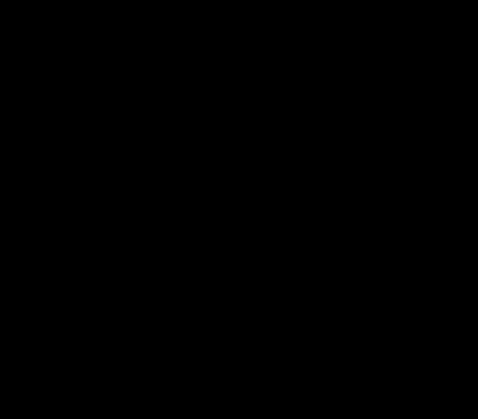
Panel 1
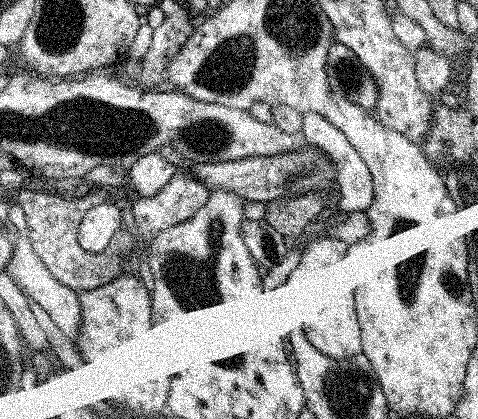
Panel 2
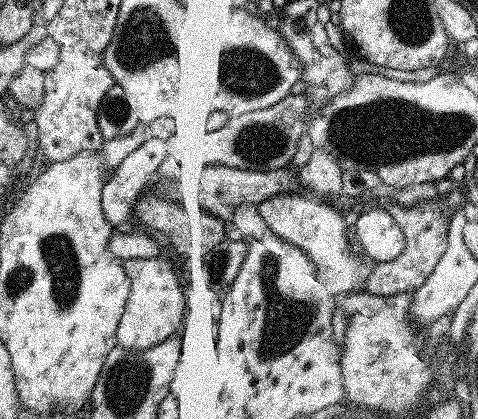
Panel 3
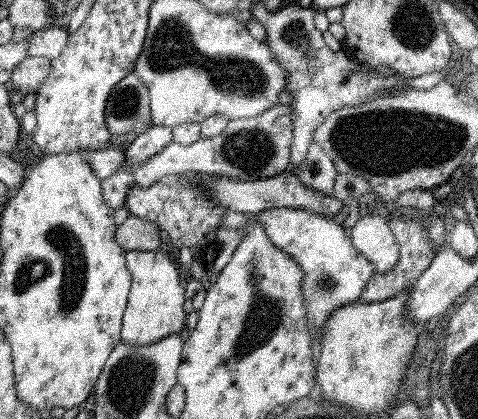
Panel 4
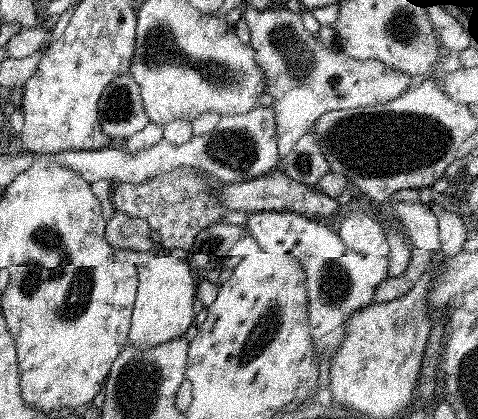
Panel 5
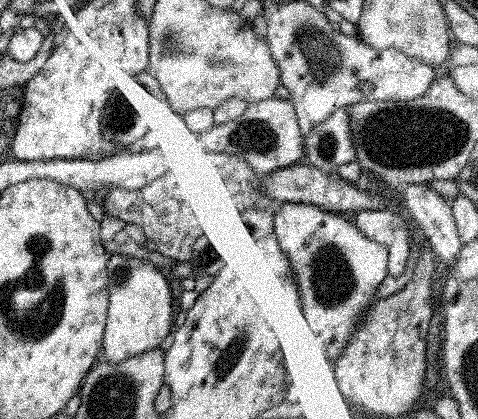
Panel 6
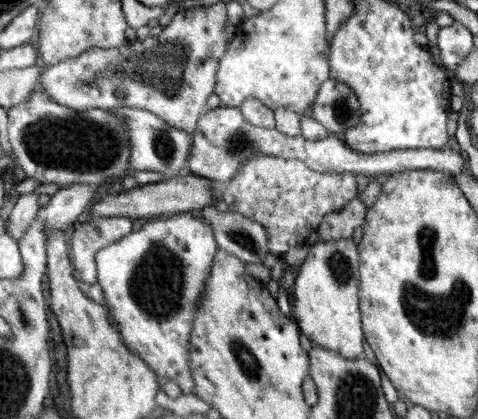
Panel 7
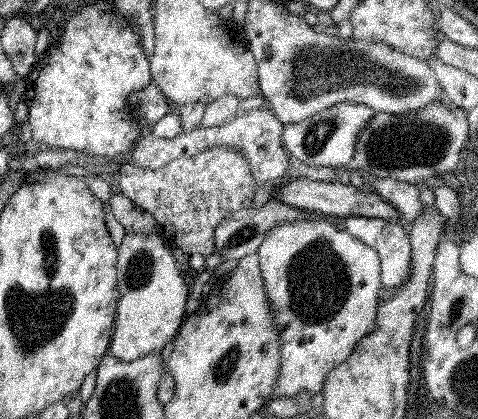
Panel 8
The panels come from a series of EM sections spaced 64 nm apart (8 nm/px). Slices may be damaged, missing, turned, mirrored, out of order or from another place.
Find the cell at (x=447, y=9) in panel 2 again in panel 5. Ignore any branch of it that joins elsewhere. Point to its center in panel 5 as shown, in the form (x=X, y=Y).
(x=16, y=4)

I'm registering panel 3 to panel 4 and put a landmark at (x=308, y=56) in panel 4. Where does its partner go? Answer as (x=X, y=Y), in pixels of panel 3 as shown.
(x=311, y=48)

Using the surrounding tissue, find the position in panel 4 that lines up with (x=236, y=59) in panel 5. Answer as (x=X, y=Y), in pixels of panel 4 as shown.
(x=247, y=58)

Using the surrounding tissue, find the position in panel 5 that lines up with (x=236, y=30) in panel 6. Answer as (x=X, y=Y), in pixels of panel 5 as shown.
(x=218, y=35)

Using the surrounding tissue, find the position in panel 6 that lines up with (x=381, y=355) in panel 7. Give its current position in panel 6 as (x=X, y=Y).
(x=81, y=365)

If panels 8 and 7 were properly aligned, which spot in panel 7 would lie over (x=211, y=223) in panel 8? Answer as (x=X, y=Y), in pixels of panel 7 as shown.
(x=266, y=223)

